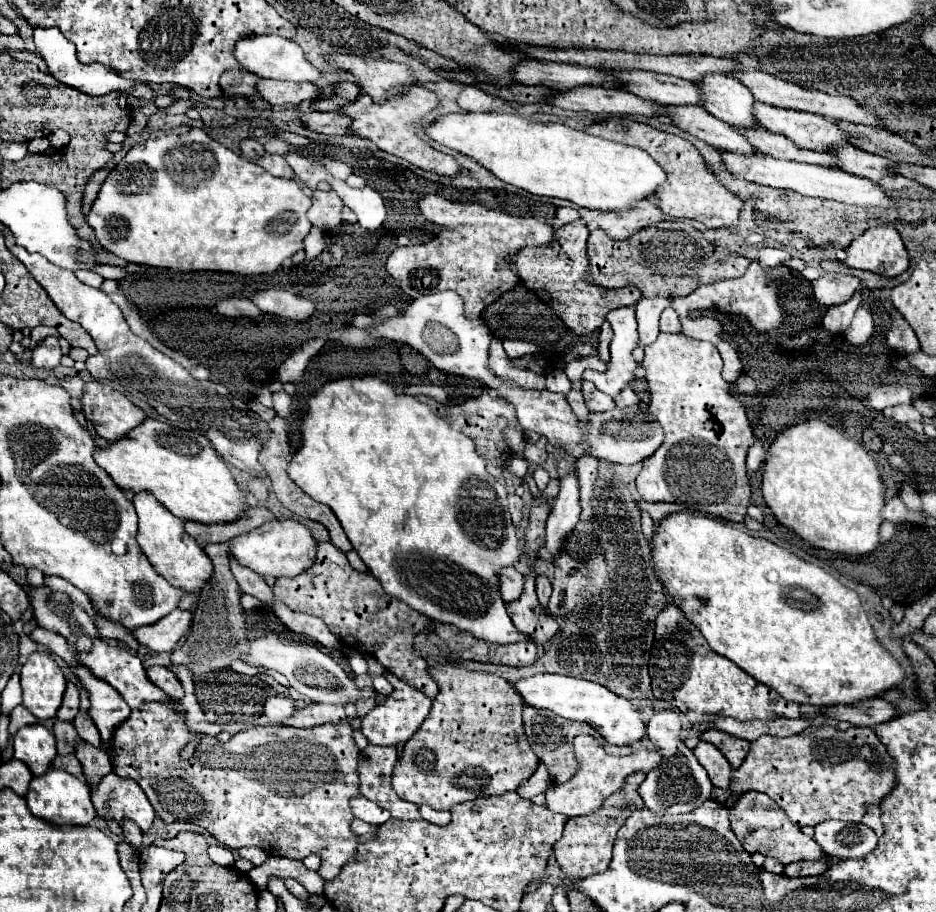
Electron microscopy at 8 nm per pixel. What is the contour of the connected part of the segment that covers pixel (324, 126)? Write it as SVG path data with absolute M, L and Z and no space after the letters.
M307 112L301 116L303 124L321 134L349 134L351 132L351 118L343 116L343 112Z

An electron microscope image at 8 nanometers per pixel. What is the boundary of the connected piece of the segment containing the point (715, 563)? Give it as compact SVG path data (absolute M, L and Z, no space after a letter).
M677 512L677 514L667 516L659 524L651 544L653 544L653 564L655 564L657 578L663 582L663 588L669 592L673 602L679 608L683 608L685 616L701 630L701 634L709 642L709 646L717 654L733 660L741 670L745 670L757 682L763 682L765 686L773 688L787 702L809 704L809 706L815 706L817 710L825 710L825 708L839 706L839 704L857 704L857 702L865 702L865 700L871 700L871 698L879 698L883 692L899 686L905 680L905 672L903 672L901 664L897 662L897 658L893 658L893 654L877 640L875 630L869 624L867 612L865 612L857 592L843 586L835 576L825 572L823 568L801 560L793 552L789 552L789 550L785 550L785 548L781 548L781 546L777 546L777 544L773 544L765 538L749 536L749 534L733 528L731 524L727 524L723 520L717 520L717 518L711 518L711 516L701 516L701 514L691 514L691 512Z

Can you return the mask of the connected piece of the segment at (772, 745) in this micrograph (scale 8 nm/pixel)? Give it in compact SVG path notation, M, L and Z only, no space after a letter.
M821 724L809 726L789 738L761 736L751 742L747 758L733 772L731 788L713 788L711 798L725 802L733 792L765 792L783 808L793 824L815 826L831 818L859 822L867 814L867 806L879 806L895 784L895 760L873 728L851 726L843 732L835 726Z

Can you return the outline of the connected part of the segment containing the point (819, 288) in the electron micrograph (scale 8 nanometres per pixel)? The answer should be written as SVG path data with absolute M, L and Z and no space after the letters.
M827 272L825 276L813 280L813 294L819 304L833 306L833 304L847 302L859 286L861 286L861 280L851 274Z

